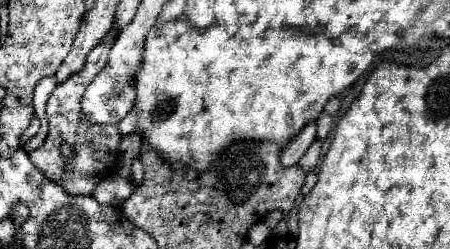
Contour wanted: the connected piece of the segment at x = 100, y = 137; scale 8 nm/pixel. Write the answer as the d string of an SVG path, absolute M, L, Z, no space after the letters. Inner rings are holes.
M109 31L105 35L105 39L89 53L85 69L81 73L71 75L63 85L57 85L57 89L51 93L49 103L47 103L47 117L49 117L47 141L35 153L29 155L31 161L37 165L37 169L43 171L45 177L49 177L51 181L59 183L69 195L91 195L95 185L101 179L111 177L113 171L117 169L117 163L119 163L117 155L119 155L121 135L119 135L117 127L113 127L113 125L91 125L91 123L83 121L81 107L79 107L83 91L93 81L93 77L105 67L113 41L115 39L111 39L111 31ZM63 143L67 143L75 149L75 155L69 161L65 161L65 157L59 153L59 147Z

